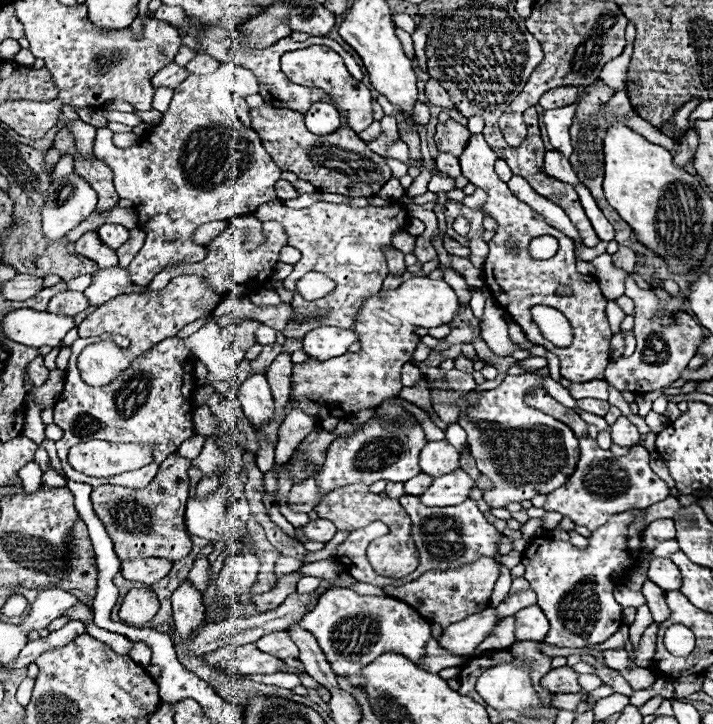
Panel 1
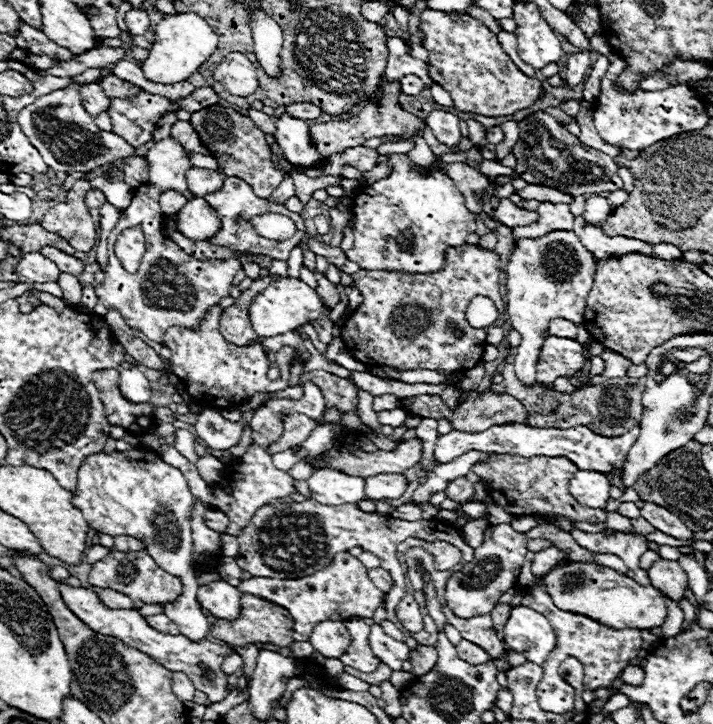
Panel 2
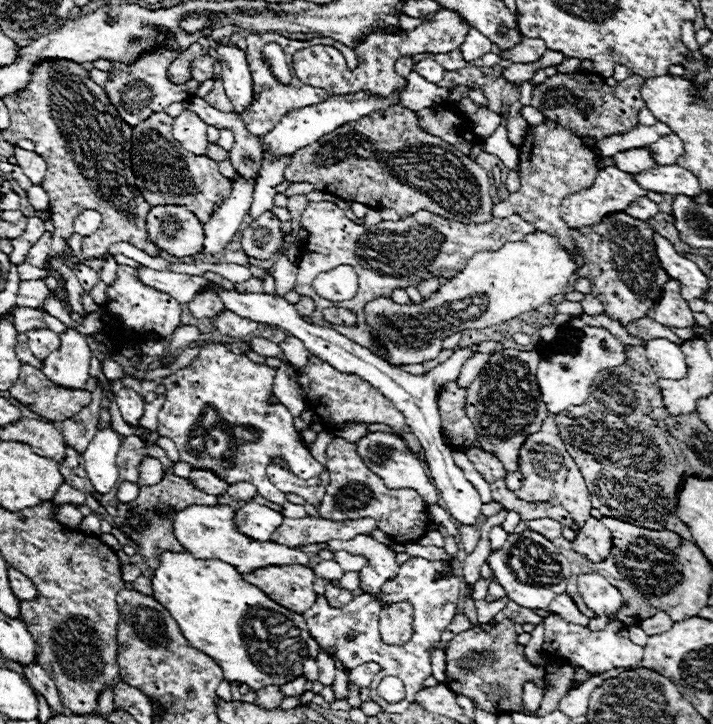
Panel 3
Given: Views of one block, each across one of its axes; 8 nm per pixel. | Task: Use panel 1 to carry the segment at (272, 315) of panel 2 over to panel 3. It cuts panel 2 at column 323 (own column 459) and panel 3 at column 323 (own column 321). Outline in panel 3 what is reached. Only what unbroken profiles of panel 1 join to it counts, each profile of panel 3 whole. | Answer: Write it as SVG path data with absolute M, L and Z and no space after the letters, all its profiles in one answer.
M310 356L308 364L298 372L298 382L306 392L308 402L314 408L314 414L328 422L330 426L338 426L344 422L366 422L366 424L388 424L396 430L402 430L406 426L402 412L380 392L376 392L374 386L364 382L360 376L342 374L324 360Z

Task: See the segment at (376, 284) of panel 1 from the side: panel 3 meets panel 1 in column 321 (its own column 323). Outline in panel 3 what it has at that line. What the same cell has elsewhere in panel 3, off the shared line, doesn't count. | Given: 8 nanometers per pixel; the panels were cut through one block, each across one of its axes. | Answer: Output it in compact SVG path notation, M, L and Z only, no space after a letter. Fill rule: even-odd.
M308 202L306 210L302 212L300 224L304 228L308 228L310 236L308 236L308 242L302 246L302 256L298 262L298 278L296 278L294 290L316 302L316 310L310 316L310 322L316 326L328 324L322 316L324 308L340 306L340 308L356 310L360 324L354 332L348 326L334 326L334 330L342 332L342 336L348 336L350 340L356 340L356 344L372 350L382 360L388 360L386 350L376 346L376 342L370 336L370 326L366 324L366 318L364 318L364 306L370 300L374 300L378 296L390 298L394 288L418 286L420 282L430 280L430 278L450 280L452 274L460 272L464 268L464 264L476 252L484 252L484 250L494 252L494 250L502 248L506 242L522 240L528 232L536 230L532 224L528 224L526 220L522 220L516 214L508 216L508 218L494 218L488 224L464 226L464 224L456 224L452 220L446 220L446 218L426 212L426 210L410 214L398 222L382 220L374 226L366 226L366 224L356 224L356 222L348 220L344 216L344 210L340 210L332 202ZM340 264L352 266L354 272L358 274L360 284L358 284L356 296L348 302L330 302L330 300L320 298L312 288L314 278Z

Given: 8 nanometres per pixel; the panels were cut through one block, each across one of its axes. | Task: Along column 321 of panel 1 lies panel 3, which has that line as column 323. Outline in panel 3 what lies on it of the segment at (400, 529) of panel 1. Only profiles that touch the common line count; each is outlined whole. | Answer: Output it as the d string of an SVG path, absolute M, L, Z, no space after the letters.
M334 438L328 448L328 474L330 474L330 484L326 488L326 496L320 506L322 518L342 522L342 520L360 520L360 518L372 518L376 520L376 526L392 536L394 542L418 542L430 526L430 516L428 516L428 506L424 504L422 496L412 490L412 488L400 488L400 490L390 490L386 488L384 480L370 472L364 462L360 460L356 452L356 444L348 442L344 438Z

